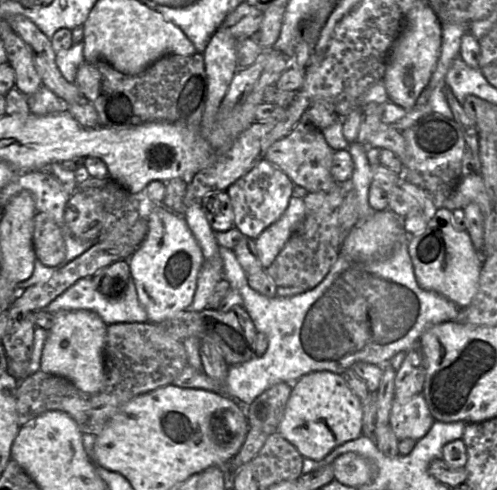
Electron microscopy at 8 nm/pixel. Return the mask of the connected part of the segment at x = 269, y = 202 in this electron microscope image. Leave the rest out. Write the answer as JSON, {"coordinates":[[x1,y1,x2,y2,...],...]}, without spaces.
{"coordinates":[[261,160,226,190,234,212,234,227,247,238,255,240,285,211,293,195,294,185,283,171,267,160]]}

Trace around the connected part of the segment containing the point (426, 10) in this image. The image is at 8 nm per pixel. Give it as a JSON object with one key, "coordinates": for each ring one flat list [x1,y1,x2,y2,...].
{"coordinates":[[417,4,407,14,404,28,395,40,384,76,391,102,412,111,436,69,442,47,443,25,428,4]]}

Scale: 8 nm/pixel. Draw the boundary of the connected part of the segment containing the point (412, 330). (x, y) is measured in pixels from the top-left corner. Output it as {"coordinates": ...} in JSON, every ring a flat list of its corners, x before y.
{"coordinates":[[408,236,407,240,398,243,393,255,385,260,353,260,339,255,319,285,287,297,267,297,253,290,247,282,247,274,233,251,219,247,224,279,229,281,231,289,241,295,242,306,249,314,256,330,268,336,268,348,260,357,256,356,240,365,230,366,224,383,210,378,202,370,187,366,174,379,173,384,180,388,203,389,222,397,251,403,262,392,280,382,294,383,302,376,315,371,329,371,343,375,357,362,385,366,399,352,408,352,416,342,420,341,428,328,439,323,455,321,461,310,445,297,419,285,409,254,409,240]]}

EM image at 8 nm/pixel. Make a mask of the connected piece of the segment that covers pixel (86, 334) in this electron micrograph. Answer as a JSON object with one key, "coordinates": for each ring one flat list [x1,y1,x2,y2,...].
{"coordinates":[[58,311,42,350,39,370,69,379,89,394,100,392,105,384,104,347,107,324,92,311]]}

